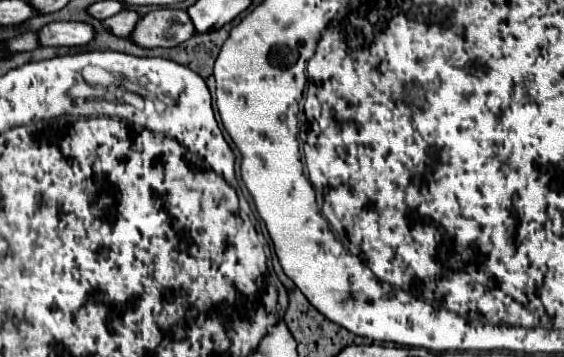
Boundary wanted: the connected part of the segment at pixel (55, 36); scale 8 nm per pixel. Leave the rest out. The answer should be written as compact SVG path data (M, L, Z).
M50 22L36 36L38 46L84 46L94 38L94 28L82 22Z

